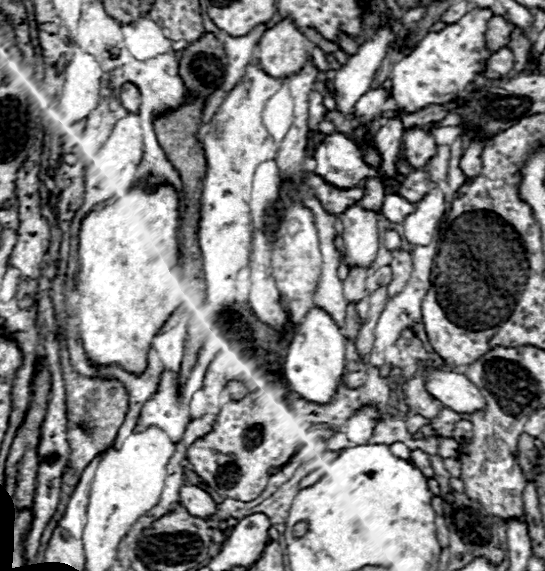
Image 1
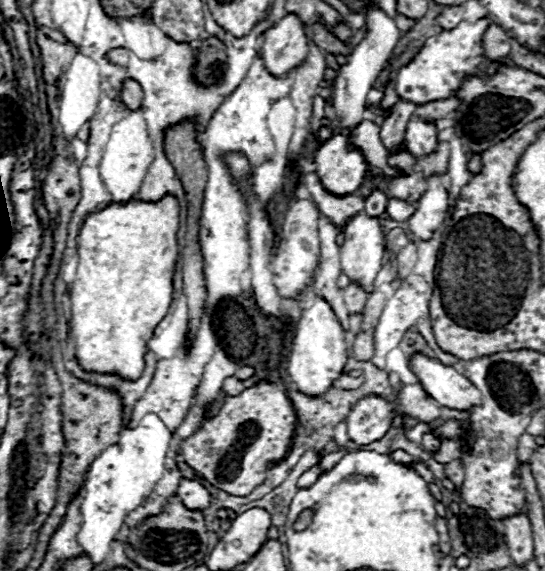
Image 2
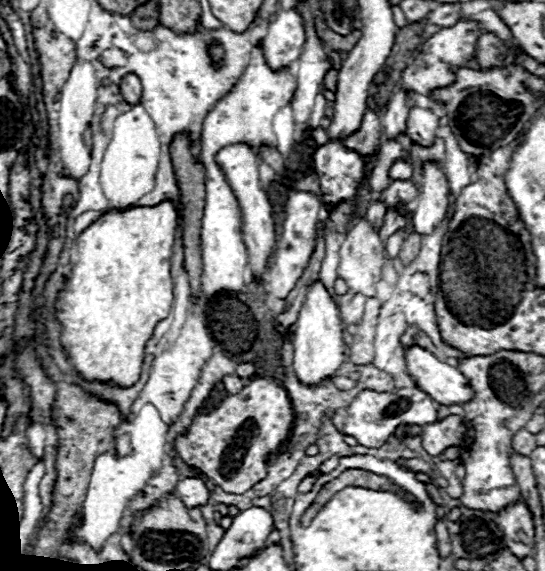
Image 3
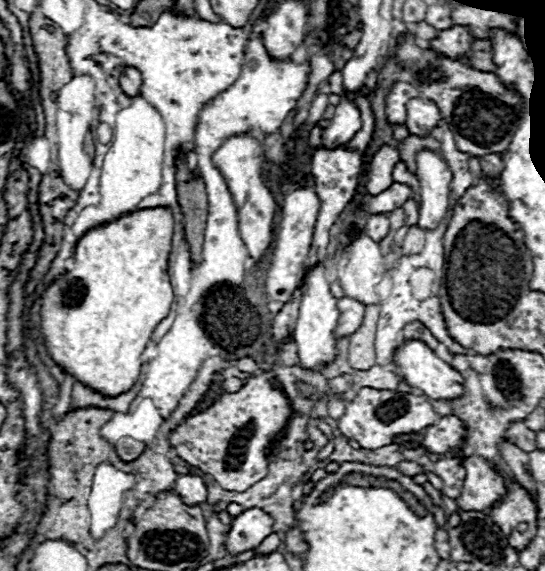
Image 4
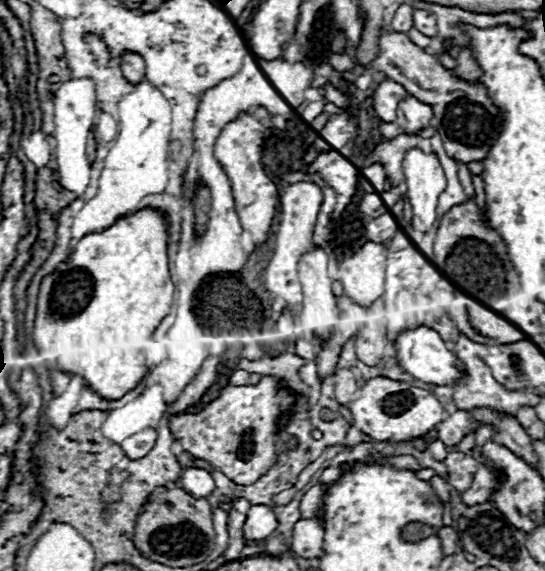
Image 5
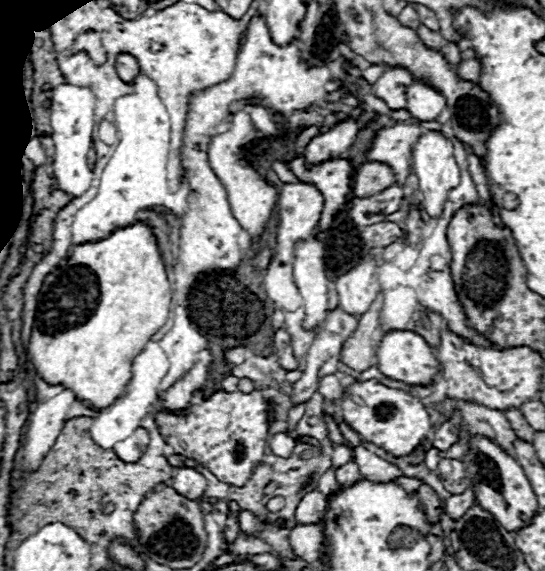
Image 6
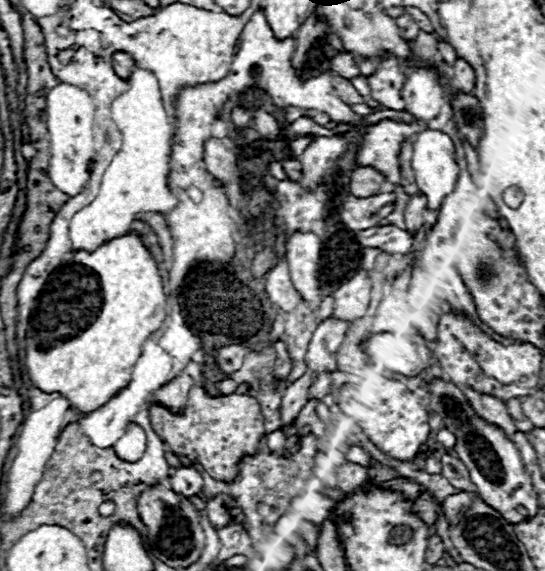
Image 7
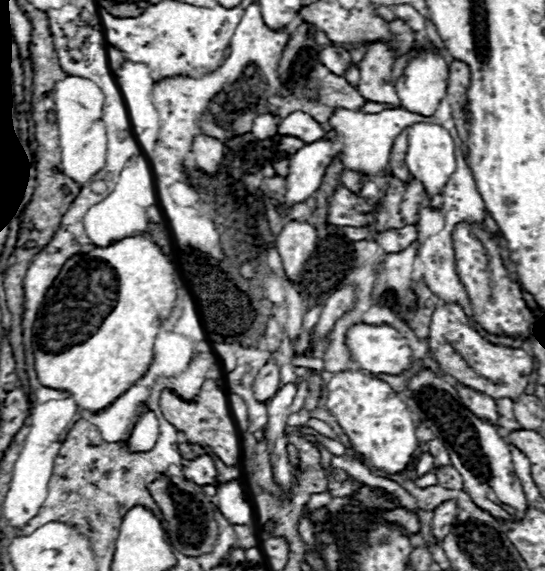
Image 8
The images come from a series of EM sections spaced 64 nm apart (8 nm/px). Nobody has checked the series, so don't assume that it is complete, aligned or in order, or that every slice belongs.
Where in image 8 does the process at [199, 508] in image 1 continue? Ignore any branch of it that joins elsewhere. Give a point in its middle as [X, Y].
[202, 470]

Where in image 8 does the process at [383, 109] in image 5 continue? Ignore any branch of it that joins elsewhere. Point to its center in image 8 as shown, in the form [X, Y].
[375, 70]

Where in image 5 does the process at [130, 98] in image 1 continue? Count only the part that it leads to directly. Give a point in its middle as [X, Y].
[133, 65]

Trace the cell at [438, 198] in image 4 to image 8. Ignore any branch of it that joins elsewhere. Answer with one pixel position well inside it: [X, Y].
[430, 157]

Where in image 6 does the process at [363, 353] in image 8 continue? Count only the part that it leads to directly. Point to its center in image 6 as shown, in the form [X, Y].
[402, 356]

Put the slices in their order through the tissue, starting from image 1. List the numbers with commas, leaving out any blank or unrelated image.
1, 2, 3, 4, 5, 6, 7, 8

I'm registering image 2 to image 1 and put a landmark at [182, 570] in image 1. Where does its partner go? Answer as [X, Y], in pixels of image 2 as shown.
[180, 567]

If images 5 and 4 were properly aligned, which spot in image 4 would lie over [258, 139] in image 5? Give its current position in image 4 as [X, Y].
[255, 146]

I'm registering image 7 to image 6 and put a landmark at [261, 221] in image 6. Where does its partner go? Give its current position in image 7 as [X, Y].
[259, 224]

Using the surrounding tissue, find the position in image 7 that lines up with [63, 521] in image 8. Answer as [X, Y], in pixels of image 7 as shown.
[52, 526]

